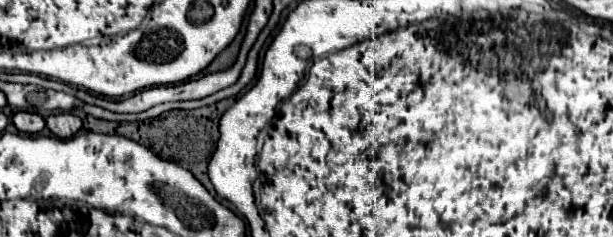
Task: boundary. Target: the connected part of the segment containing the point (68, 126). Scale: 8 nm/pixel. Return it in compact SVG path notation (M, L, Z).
M56 113L56 115L48 115L46 117L46 125L48 129L56 135L56 137L74 137L80 129L82 129L82 121L80 117L72 115L72 113Z

